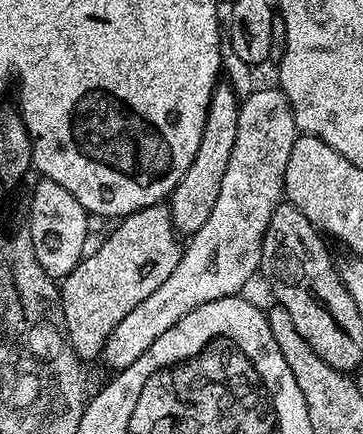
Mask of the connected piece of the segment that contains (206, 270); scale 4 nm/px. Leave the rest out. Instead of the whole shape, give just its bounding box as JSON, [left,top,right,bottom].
[102,87,298,371]

